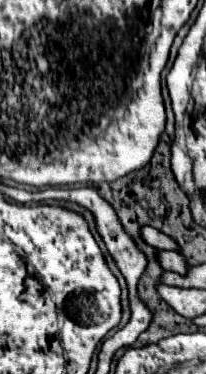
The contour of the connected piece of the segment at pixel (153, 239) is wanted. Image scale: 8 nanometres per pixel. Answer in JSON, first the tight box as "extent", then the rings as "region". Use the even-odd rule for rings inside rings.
{"extent":[141,226,177,250],"region":[[[141,226],[141,238],[157,250],[177,250],[175,240],[171,240],[169,236],[163,236],[163,232],[155,230],[153,226]]]}

